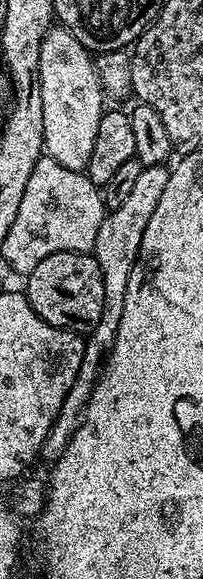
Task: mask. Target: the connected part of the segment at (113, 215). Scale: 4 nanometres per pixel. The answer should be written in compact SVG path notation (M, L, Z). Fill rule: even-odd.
M165 166L143 167L140 177L128 192L128 198L120 205L120 209L107 214L106 220L100 225L100 233L96 233L96 245L92 254L100 265L100 273L104 277L104 313L100 313L100 321L96 321L96 325L85 336L86 352L76 373L76 381L72 381L72 389L68 389L54 424L50 426L48 437L42 443L40 455L47 461L53 461L62 454L62 450L70 444L74 430L84 418L86 402L90 400L92 389L98 381L100 368L106 356L110 354L116 329L120 329L120 313L124 313L124 292L128 289L128 277L138 256L144 228L148 226L148 220L151 219L152 212L156 210L156 205L164 194L164 185L168 185L169 176L170 171Z

